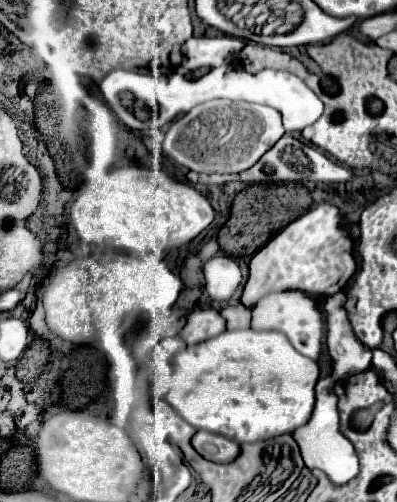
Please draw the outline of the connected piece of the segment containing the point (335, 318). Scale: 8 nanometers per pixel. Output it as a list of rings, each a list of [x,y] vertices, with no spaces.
[[[337,292],[327,298],[327,348],[331,356],[333,378],[365,372],[371,368],[371,348],[367,348],[351,330],[347,312],[343,308],[345,294]]]

